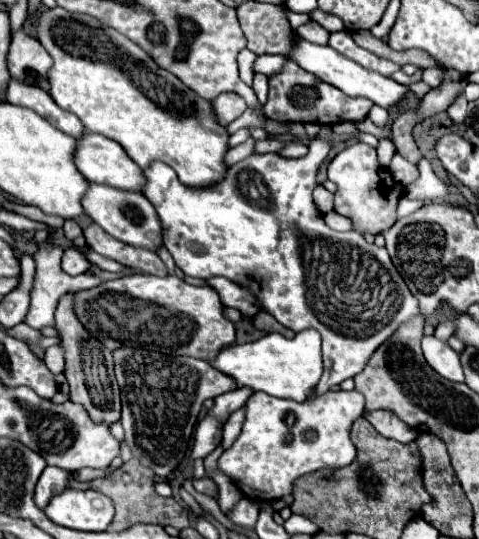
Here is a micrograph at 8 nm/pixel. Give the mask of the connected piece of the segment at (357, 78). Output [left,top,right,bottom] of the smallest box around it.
[289,37,409,109]

